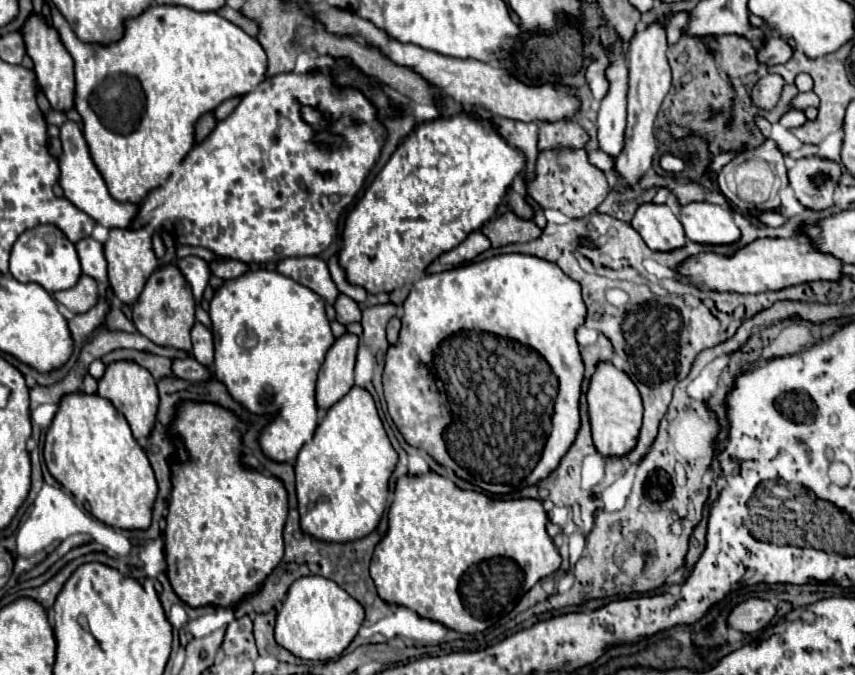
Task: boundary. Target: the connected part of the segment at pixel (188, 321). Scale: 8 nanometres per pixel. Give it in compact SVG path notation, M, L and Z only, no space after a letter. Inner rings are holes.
M175 265L157 269L149 277L139 301L133 305L133 323L141 335L145 335L147 339L161 347L191 351L189 333L195 323L195 301L189 285L185 283L181 271Z

